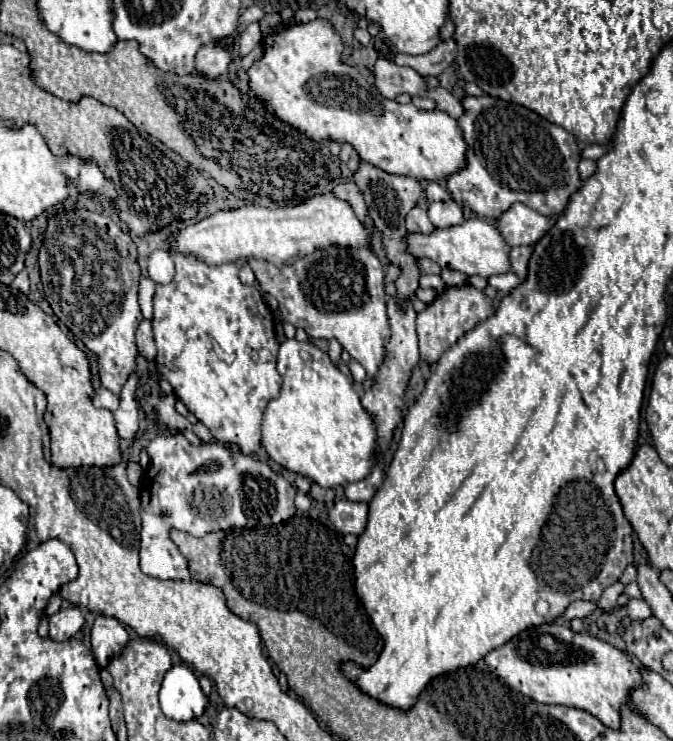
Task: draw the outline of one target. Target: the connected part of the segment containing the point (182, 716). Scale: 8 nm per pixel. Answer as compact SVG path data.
M174 664L166 672L160 686L160 706L162 712L176 722L188 722L206 712L208 698L192 668L186 664Z

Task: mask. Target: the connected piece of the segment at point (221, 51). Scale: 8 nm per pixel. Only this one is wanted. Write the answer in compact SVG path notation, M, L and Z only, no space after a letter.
M220 42L206 44L196 54L196 72L206 74L208 78L218 78L228 70L232 62L232 52L228 52Z

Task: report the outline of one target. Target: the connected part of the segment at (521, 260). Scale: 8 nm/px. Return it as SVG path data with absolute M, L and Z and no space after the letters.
M514 246L510 250L510 270L516 272L518 278L526 278L528 272L528 260L532 254L532 246Z

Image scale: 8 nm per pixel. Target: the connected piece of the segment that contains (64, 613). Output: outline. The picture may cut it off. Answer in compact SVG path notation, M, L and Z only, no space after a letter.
M78 606L60 608L54 616L50 616L50 638L52 640L68 640L72 638L84 624L82 610Z

